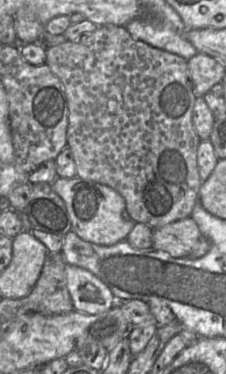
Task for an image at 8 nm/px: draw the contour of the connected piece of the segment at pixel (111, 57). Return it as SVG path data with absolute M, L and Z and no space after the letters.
M104 25L95 31L82 35L79 39L66 40L60 45L47 48L46 65L57 76L64 87L68 102L67 147L73 153L76 165L76 177L106 185L124 198L126 210L135 223L143 223L152 229L163 227L177 220L191 216L194 205L198 202L202 181L197 166L197 150L201 142L193 122L192 114L196 96L188 72L187 60L177 54L156 48L134 39L125 26Z

